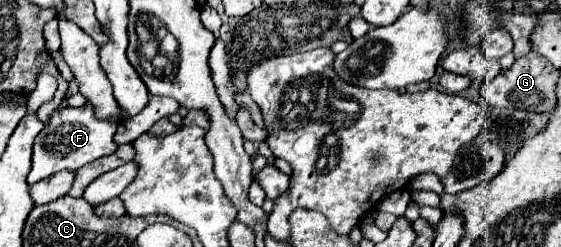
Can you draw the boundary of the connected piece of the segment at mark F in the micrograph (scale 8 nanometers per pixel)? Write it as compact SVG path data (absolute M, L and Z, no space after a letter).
M87 103L83 107L65 107L61 111L55 111L49 119L49 123L43 127L43 131L33 141L33 165L31 173L27 177L27 183L33 185L57 171L77 171L79 167L115 153L117 145L113 141L113 135L117 131L119 121L115 119L97 119L93 107Z

